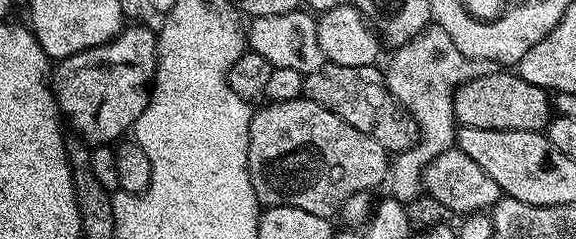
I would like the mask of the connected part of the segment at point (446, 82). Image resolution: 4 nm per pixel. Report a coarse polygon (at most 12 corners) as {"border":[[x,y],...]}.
{"border":[[430,24],[384,68],[418,138],[390,164],[410,204],[424,170],[456,142],[454,92],[496,72]]}

